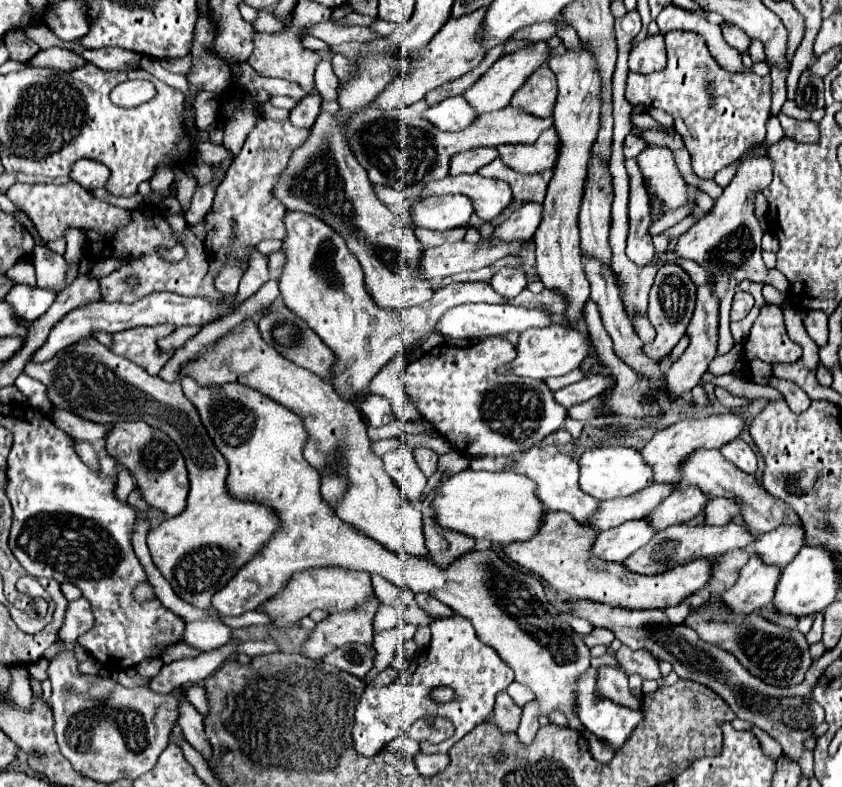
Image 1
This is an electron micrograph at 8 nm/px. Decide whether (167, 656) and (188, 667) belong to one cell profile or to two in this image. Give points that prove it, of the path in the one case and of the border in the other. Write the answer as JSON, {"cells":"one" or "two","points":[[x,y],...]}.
{"cells":"two","points":[[164,664],[171,664],[172,662],[176,662],[176,660],[182,660],[182,658],[194,658],[194,656],[198,656],[198,654],[200,653]]}

